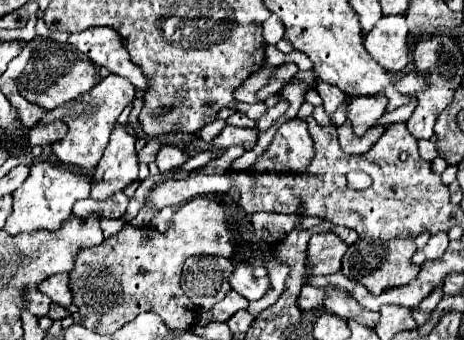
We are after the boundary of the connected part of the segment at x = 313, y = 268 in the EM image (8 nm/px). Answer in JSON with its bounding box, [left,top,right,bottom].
[308,233,348,275]

